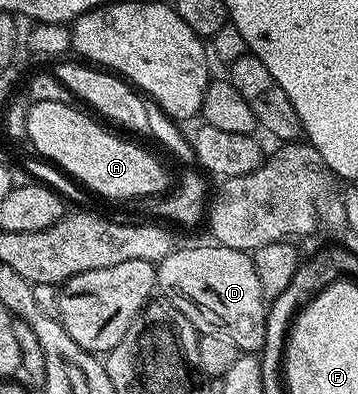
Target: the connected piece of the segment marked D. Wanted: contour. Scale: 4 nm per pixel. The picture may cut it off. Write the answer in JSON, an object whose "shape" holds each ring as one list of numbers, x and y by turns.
{"shape":[[216,243,209,245,193,245,190,249,174,248,156,266,157,283,156,292,164,300,173,305,193,324,198,331,213,330,222,333,241,353,260,354,265,347,265,336,267,327,265,318,267,316,267,299,263,295,263,289,259,287,259,275,255,275,252,256,244,249,232,249,223,247]]}

